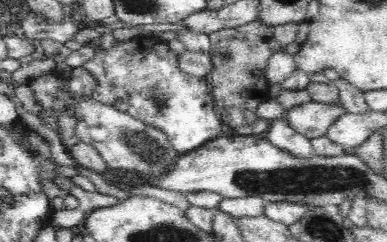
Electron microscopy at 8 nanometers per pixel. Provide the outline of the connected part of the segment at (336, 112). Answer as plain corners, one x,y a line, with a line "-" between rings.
308,101
302,105
296,105
294,109
287,110
286,118
294,131
312,140
320,134
326,136
330,125
336,123
345,111
341,103
336,105
336,103

